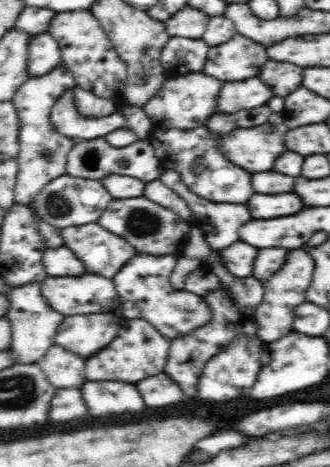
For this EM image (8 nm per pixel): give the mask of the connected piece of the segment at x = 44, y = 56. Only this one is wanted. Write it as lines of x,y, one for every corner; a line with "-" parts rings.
48,33
32,35
28,44
28,73
39,77
61,65
58,42

